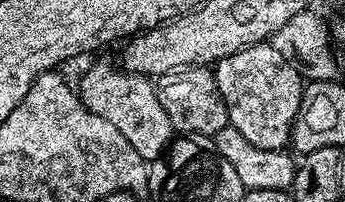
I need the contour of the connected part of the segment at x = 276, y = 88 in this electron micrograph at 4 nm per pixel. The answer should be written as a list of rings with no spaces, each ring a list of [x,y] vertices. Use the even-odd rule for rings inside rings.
[[[257,43],[254,47],[240,49],[240,53],[232,53],[232,57],[224,57],[213,64],[212,70],[218,92],[226,103],[229,126],[240,129],[245,139],[252,141],[252,145],[260,145],[260,149],[283,150],[290,143],[290,131],[294,127],[294,119],[298,115],[302,100],[304,80],[297,69],[273,45]]]

